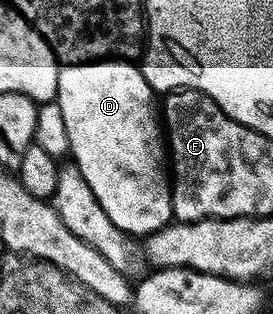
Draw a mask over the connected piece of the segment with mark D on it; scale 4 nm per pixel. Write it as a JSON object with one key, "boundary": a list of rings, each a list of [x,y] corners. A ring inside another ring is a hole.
{"boundary":[[[108,58],[97,60],[90,64],[64,64],[60,67],[57,78],[57,103],[61,106],[61,115],[65,117],[65,131],[69,133],[69,146],[71,147],[69,156],[75,167],[81,170],[85,182],[89,182],[89,190],[101,202],[101,210],[109,214],[109,222],[117,226],[128,237],[146,238],[157,230],[161,230],[166,224],[172,223],[171,214],[171,182],[169,179],[169,156],[165,151],[165,132],[161,127],[161,112],[157,107],[157,93],[151,89],[149,82],[145,82],[142,67],[138,63],[125,60]]]}

